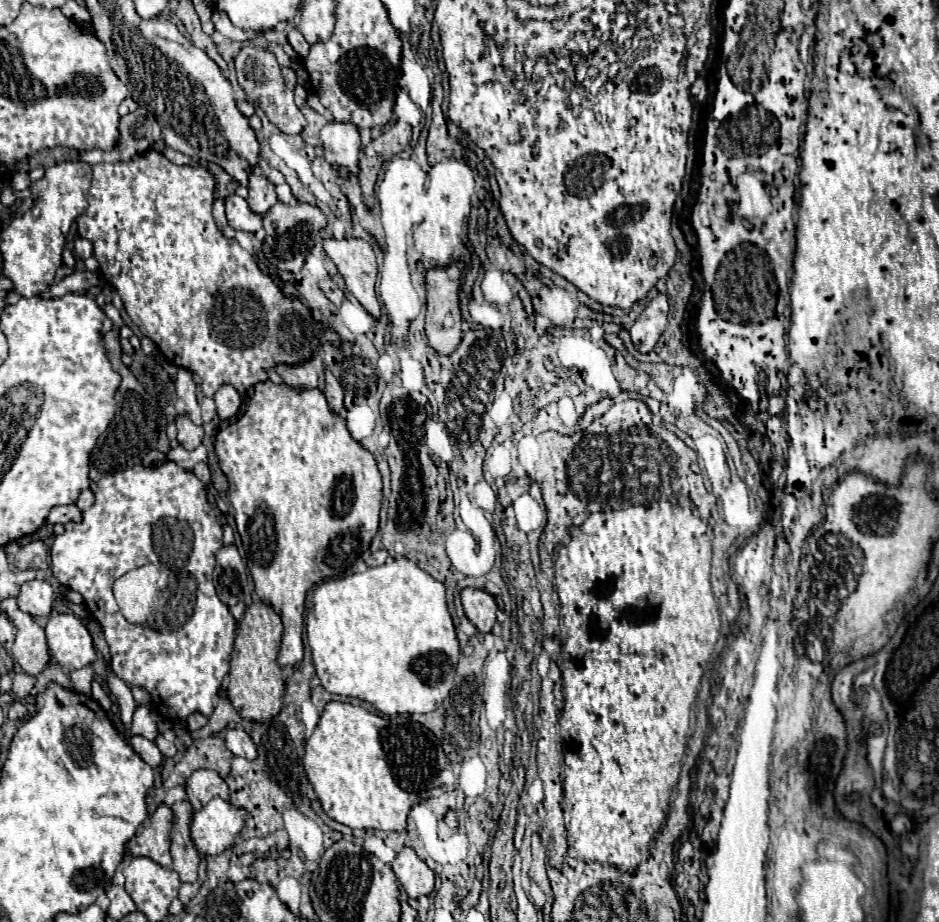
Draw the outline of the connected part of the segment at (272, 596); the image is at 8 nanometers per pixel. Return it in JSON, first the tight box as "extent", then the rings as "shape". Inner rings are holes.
{"extent":[214,381,382,667],"shape":[[[264,381],[258,383],[254,387],[254,395],[248,403],[248,409],[244,411],[242,417],[238,417],[234,423],[226,425],[220,429],[220,433],[216,435],[216,443],[214,443],[216,455],[220,459],[220,469],[224,471],[230,489],[228,489],[228,499],[232,503],[232,507],[236,509],[236,527],[238,533],[242,537],[242,545],[244,551],[248,551],[248,569],[250,575],[254,579],[254,587],[256,587],[256,595],[260,597],[262,603],[268,603],[282,619],[284,623],[284,635],[282,635],[282,647],[278,653],[278,663],[280,667],[296,667],[302,663],[304,657],[304,645],[302,645],[302,631],[304,631],[304,601],[306,601],[306,593],[320,581],[324,579],[332,579],[332,577],[342,577],[344,573],[350,571],[350,567],[356,563],[356,559],[370,547],[372,537],[378,531],[378,513],[380,513],[380,503],[382,503],[382,475],[376,467],[374,457],[358,443],[352,439],[352,435],[346,429],[346,423],[334,415],[322,395],[320,389],[302,389],[302,391],[294,391],[288,385],[274,385],[272,381]]]}

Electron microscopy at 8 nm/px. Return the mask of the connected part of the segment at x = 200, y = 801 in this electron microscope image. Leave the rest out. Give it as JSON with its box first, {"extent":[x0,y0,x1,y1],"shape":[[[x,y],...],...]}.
{"extent":[186,769,230,809],"shape":[[[204,769],[194,771],[190,775],[190,779],[186,781],[186,793],[188,793],[188,801],[192,803],[194,809],[204,807],[214,797],[230,799],[226,781],[216,771],[204,771]]]}

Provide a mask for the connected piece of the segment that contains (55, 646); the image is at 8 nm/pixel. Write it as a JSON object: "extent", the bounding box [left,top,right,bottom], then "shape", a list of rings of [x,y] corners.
{"extent":[46,613,96,669],"shape":[[[60,613],[50,617],[46,625],[46,641],[54,661],[60,667],[82,669],[96,659],[88,629],[72,613]]]}

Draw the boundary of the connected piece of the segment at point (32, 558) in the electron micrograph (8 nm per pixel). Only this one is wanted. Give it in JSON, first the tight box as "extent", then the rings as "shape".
{"extent":[14,541,50,571],"shape":[[[30,541],[26,545],[20,547],[20,551],[14,557],[14,567],[18,571],[26,571],[26,569],[38,569],[38,571],[46,571],[50,567],[50,553],[48,553],[48,545],[44,541]]]}

